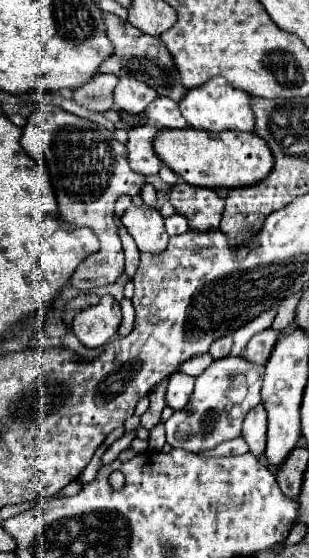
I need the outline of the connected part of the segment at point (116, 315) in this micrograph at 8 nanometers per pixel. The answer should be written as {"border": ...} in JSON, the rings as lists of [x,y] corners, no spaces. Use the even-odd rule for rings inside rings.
{"border":[[[102,296],[96,306],[80,310],[74,316],[72,330],[86,348],[100,348],[118,332],[120,322],[122,314],[114,296]]]}

